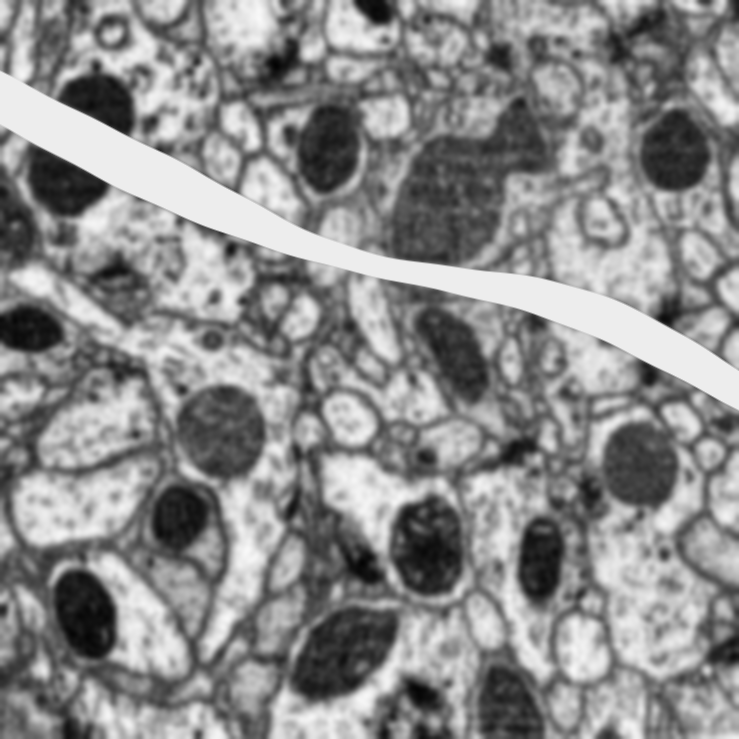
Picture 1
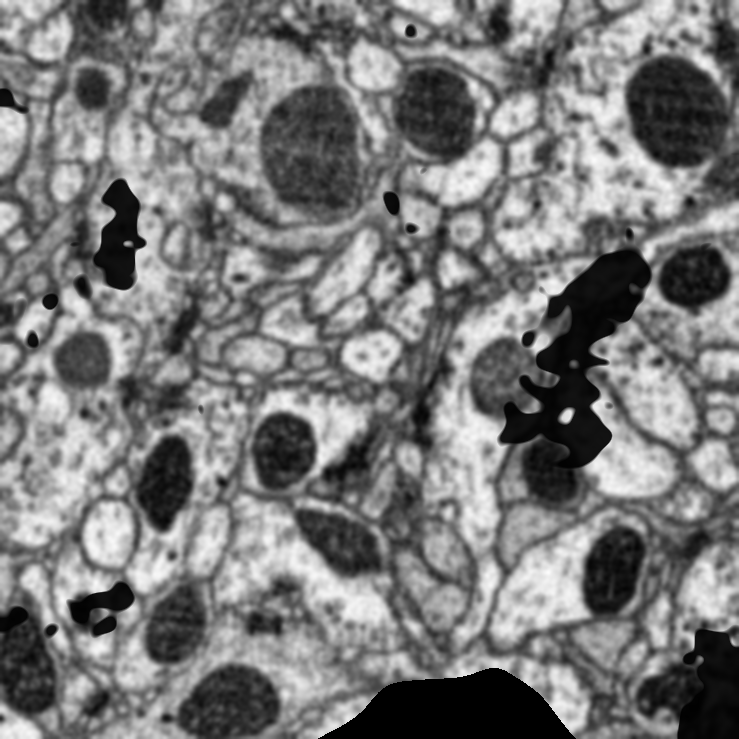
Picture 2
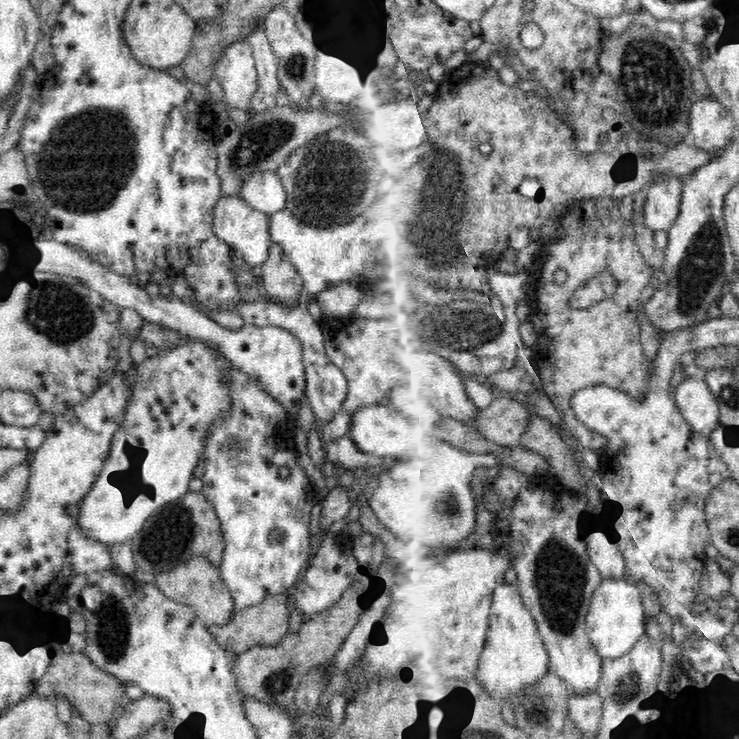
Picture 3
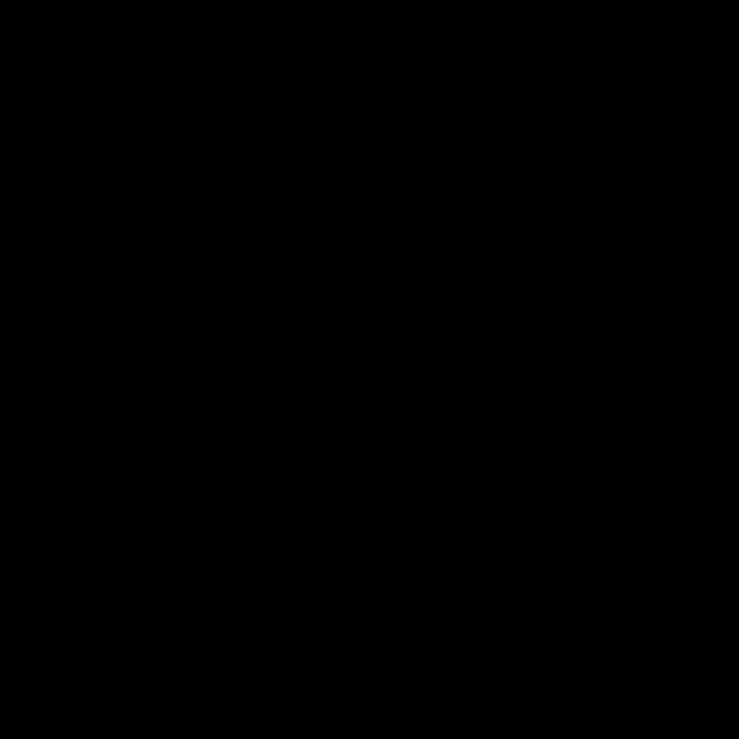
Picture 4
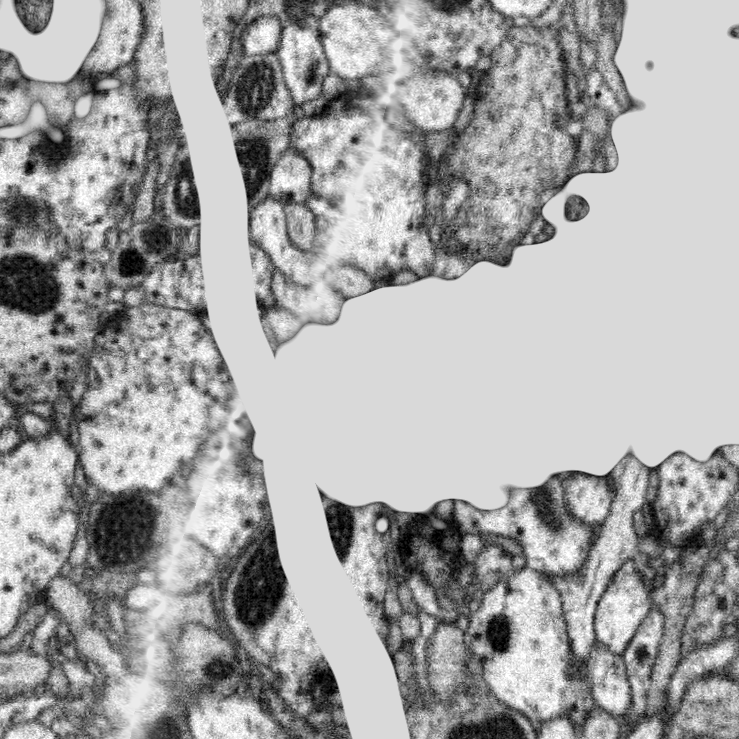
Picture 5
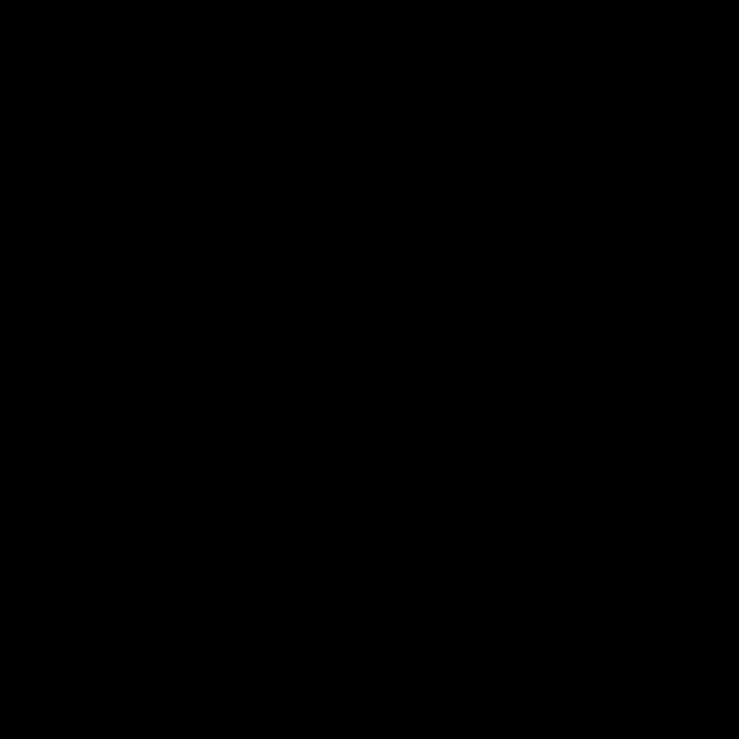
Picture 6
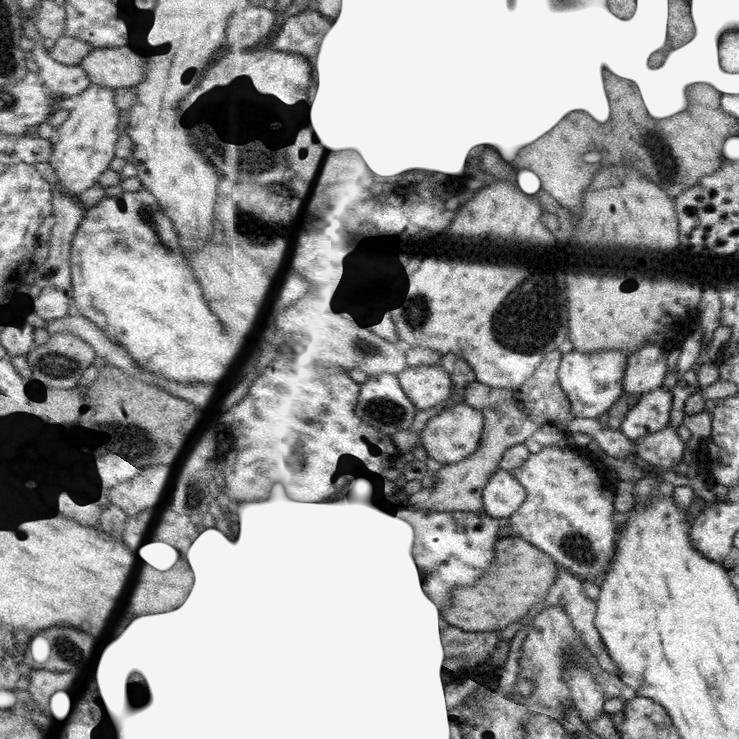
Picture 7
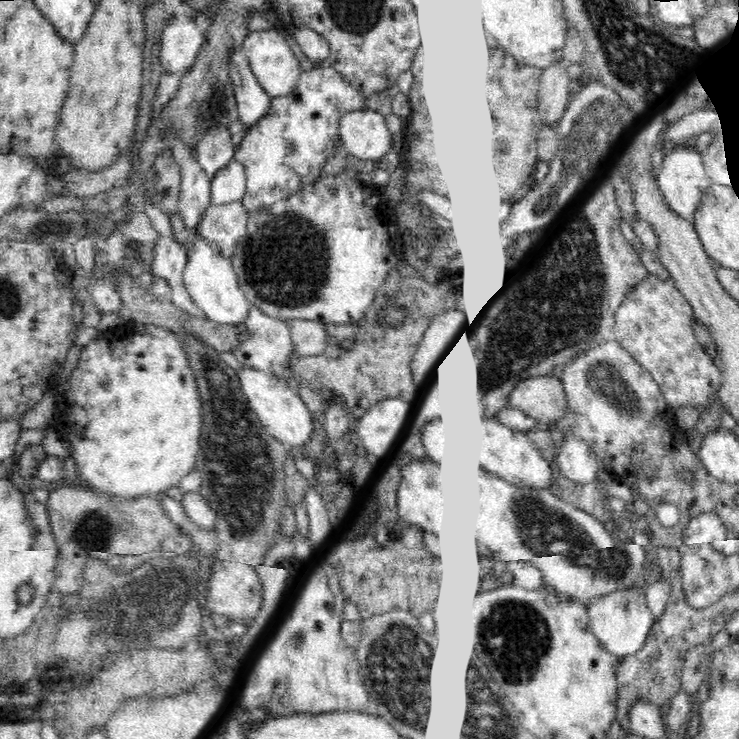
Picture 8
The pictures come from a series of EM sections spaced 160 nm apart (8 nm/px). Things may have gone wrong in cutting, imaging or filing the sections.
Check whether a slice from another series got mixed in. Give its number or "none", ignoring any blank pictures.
7

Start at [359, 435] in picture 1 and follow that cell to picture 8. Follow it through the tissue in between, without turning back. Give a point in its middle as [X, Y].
[386, 432]

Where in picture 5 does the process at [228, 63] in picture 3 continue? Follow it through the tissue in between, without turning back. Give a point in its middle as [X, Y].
[264, 35]

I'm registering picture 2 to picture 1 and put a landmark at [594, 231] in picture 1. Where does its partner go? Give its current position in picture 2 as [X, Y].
[162, 172]

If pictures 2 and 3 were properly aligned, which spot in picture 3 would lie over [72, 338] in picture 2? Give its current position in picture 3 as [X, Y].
[651, 407]

